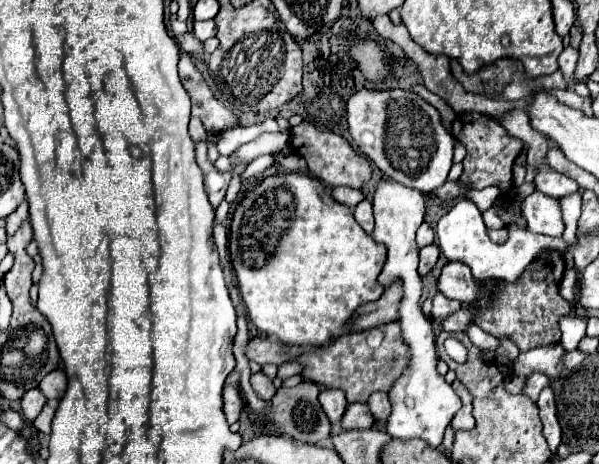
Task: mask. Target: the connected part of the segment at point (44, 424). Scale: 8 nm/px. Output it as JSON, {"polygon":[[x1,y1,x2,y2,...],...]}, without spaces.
{"polygon":[[48,400,44,410,40,412,40,416,34,420,34,426,44,432,44,434,50,434,50,426,52,426,52,418,54,418,54,412,58,408,58,400]]}

